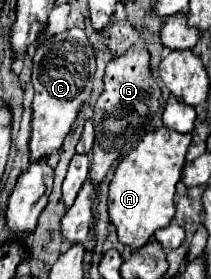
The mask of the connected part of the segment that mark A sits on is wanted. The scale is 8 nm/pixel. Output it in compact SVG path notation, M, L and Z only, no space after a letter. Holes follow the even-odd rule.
M169 97L161 121L165 127L147 133L139 141L139 145L121 159L109 183L109 219L117 229L119 241L123 245L129 245L131 249L143 247L151 239L151 235L157 229L167 227L175 215L175 183L181 177L185 153L191 143L189 133L193 131L195 123L195 109L185 107L185 103L177 103L177 99ZM167 127L173 131L169 131Z

